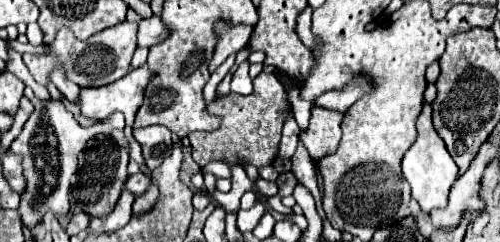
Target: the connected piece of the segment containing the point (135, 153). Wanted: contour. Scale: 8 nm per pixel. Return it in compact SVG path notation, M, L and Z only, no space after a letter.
M141 65L137 69L131 69L123 79L117 79L115 83L111 85L103 85L103 87L83 87L79 91L79 97L77 97L77 105L79 105L79 111L83 117L87 119L105 119L107 115L115 113L115 111L123 111L125 115L126 126L124 129L126 144L128 145L130 158L139 164L140 170L144 173L149 173L145 161L143 159L141 146L133 137L133 119L135 119L135 111L139 109L139 103L143 99L143 93L145 93L145 87L147 83L151 81L153 73L147 65Z

